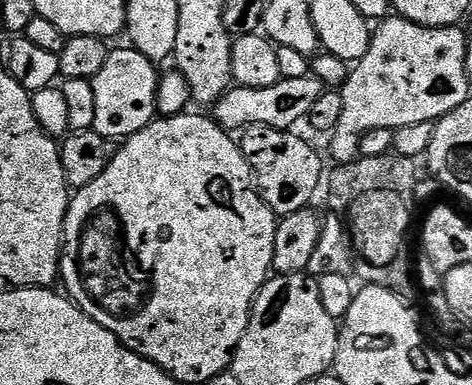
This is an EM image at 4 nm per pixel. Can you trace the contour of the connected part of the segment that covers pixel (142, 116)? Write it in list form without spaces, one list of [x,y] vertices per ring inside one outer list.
[[[125,47],[125,49],[111,48],[107,52],[104,67],[100,67],[100,75],[96,75],[92,82],[92,99],[96,101],[93,132],[107,139],[113,137],[125,139],[144,131],[144,127],[148,127],[155,121],[160,73],[154,69],[157,69],[155,62],[146,58],[140,50]]]

